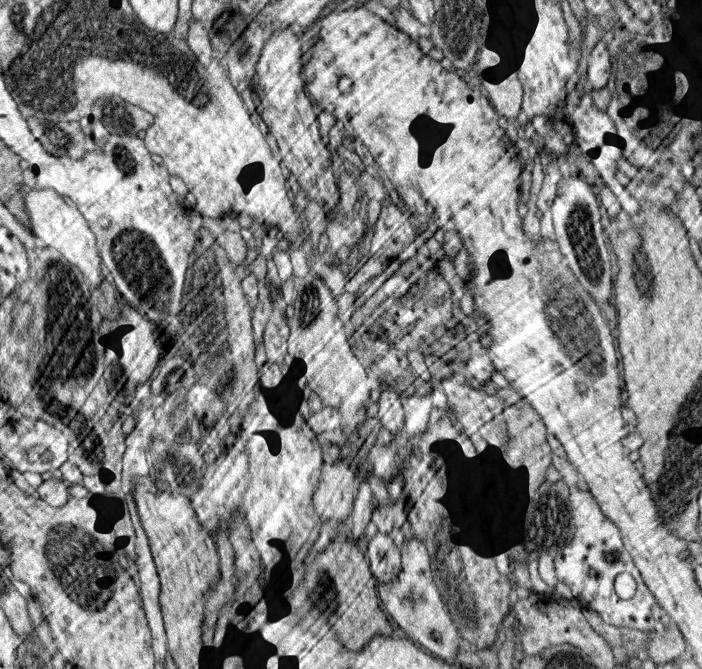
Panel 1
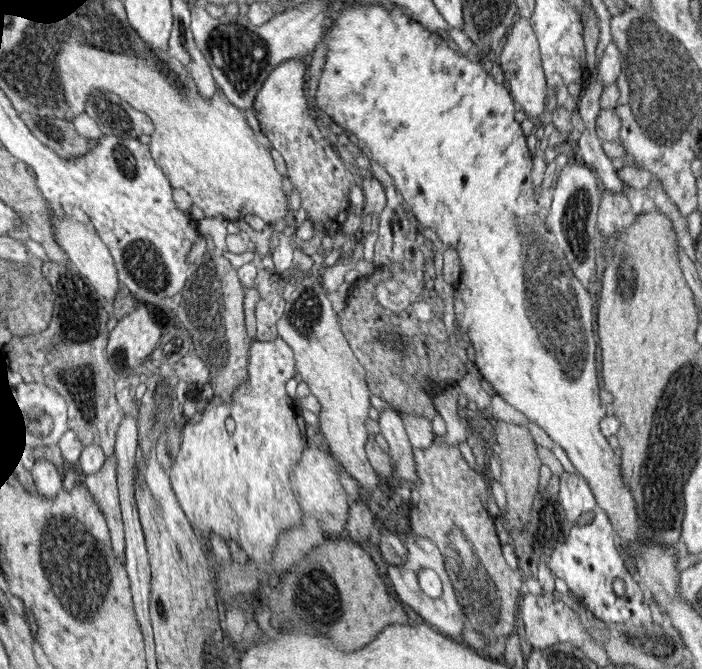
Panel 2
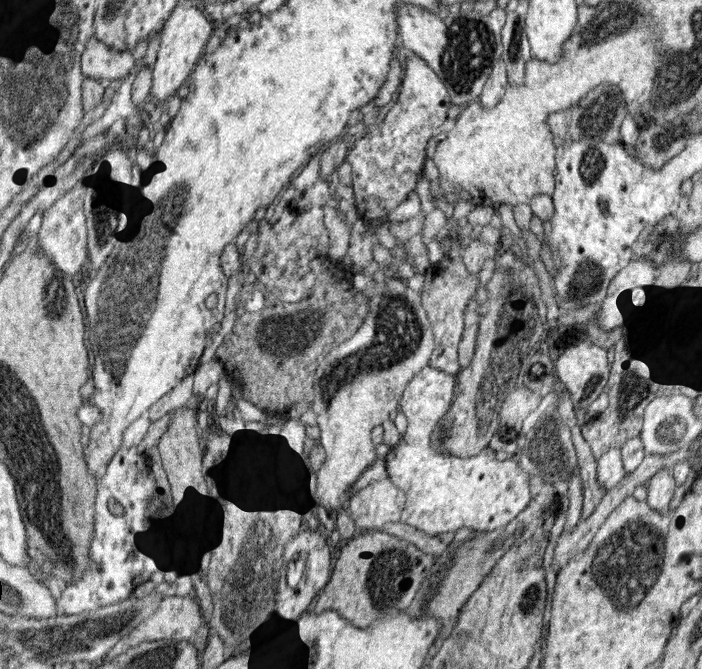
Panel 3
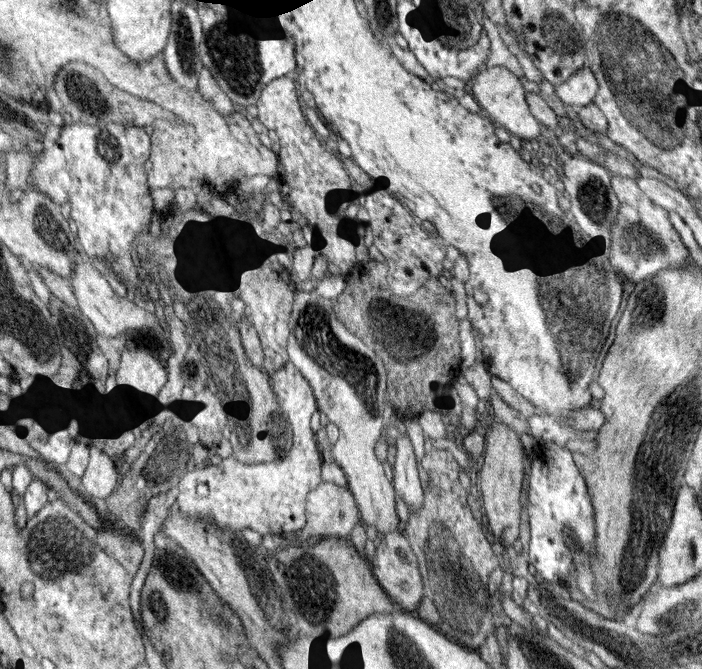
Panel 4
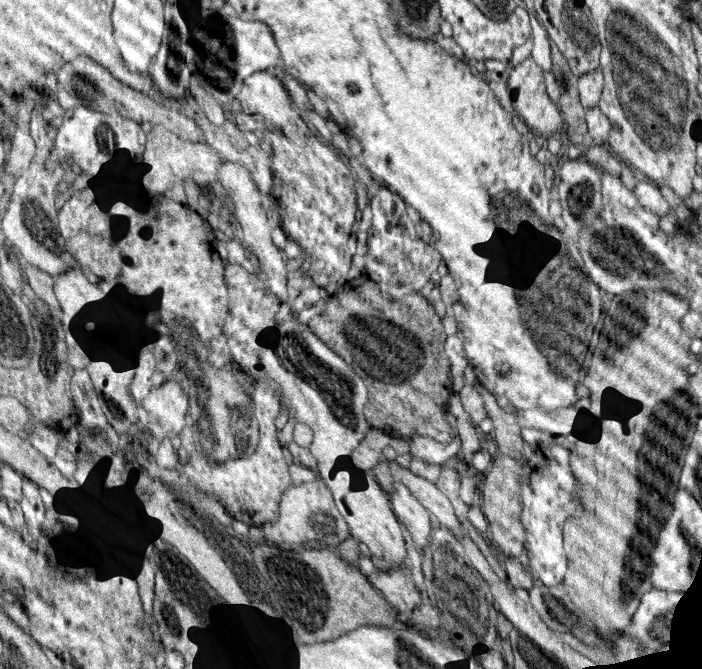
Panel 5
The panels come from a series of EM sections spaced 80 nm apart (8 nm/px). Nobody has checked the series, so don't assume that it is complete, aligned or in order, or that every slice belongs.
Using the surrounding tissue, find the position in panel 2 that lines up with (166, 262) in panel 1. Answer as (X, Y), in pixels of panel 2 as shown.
(174, 264)

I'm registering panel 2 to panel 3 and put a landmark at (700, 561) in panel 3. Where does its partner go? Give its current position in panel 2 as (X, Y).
(3, 556)

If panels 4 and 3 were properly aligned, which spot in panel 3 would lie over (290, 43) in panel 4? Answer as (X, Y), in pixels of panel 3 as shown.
(416, 26)

